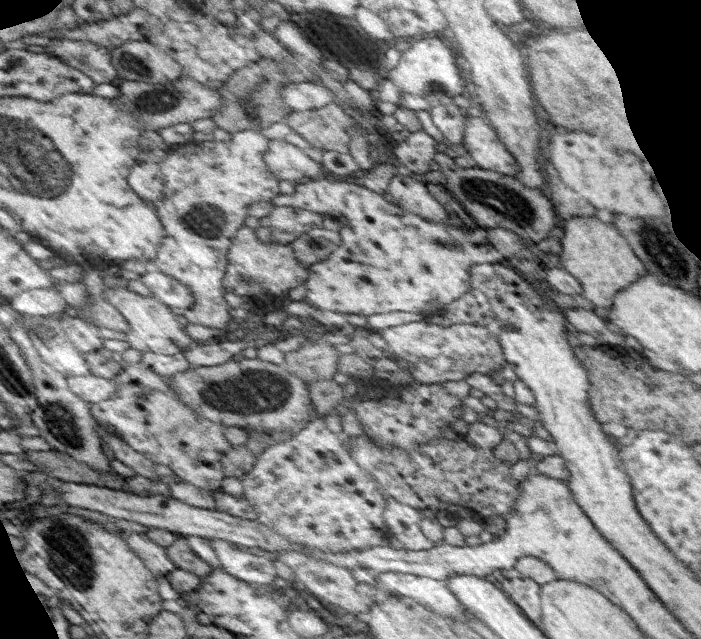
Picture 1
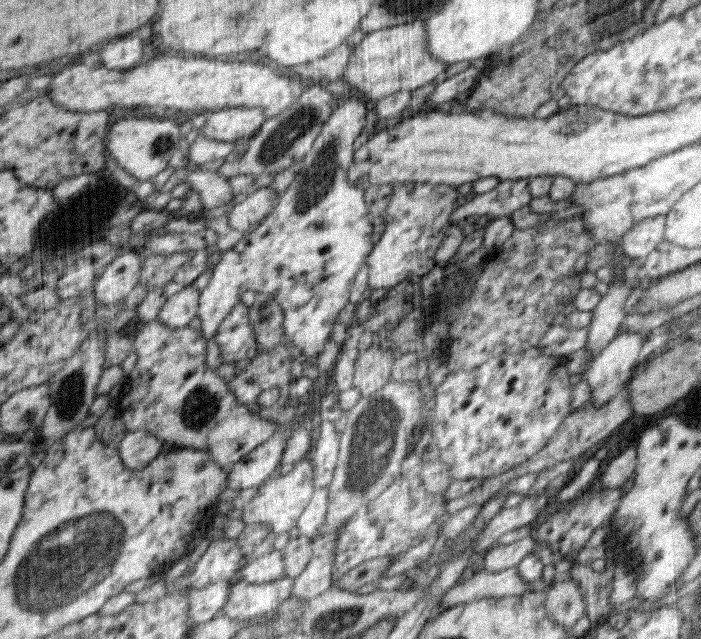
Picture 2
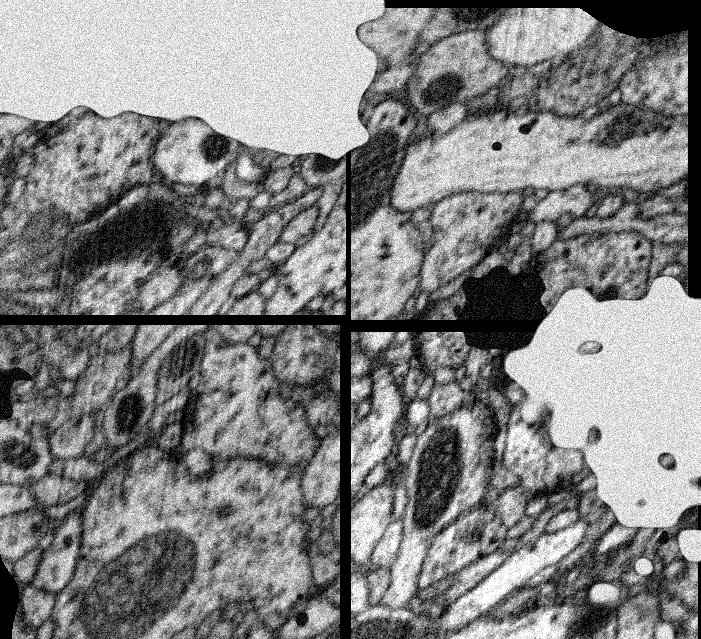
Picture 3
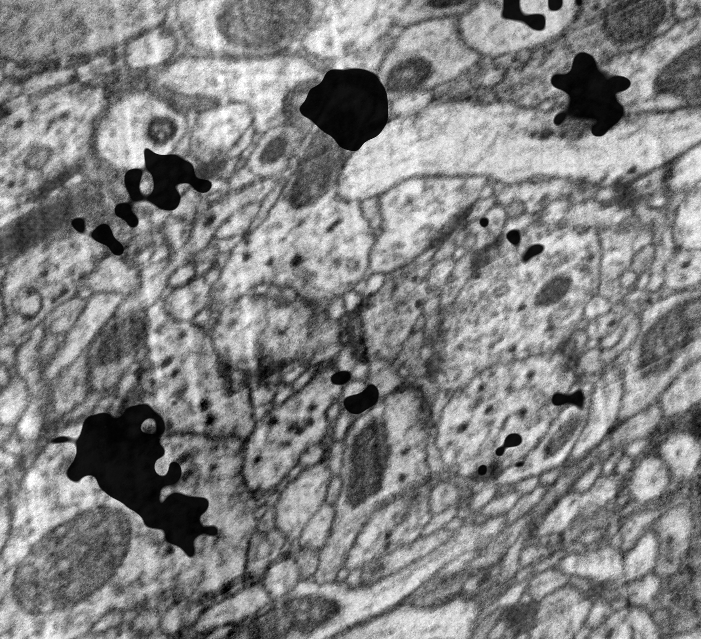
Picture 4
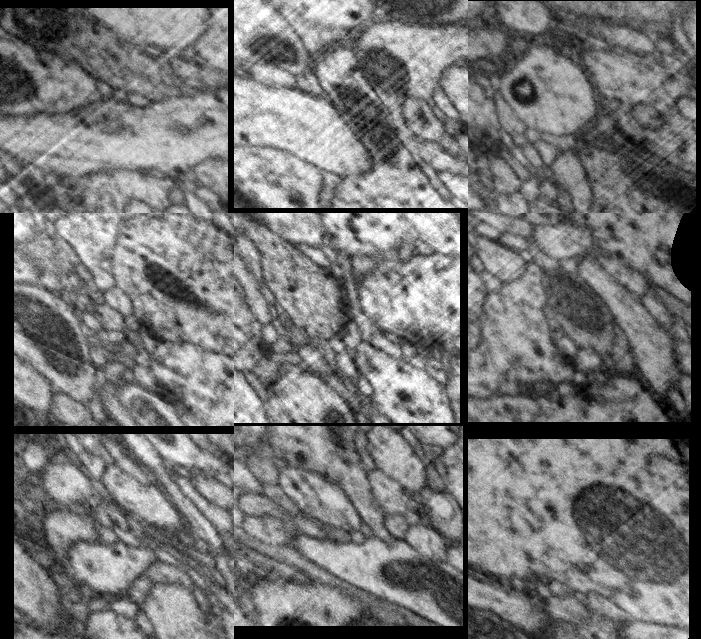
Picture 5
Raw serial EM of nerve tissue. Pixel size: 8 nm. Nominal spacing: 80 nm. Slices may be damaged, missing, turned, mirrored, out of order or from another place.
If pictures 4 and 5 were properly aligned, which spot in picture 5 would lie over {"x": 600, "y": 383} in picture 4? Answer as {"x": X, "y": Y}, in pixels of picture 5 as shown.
{"x": 119, "y": 373}

